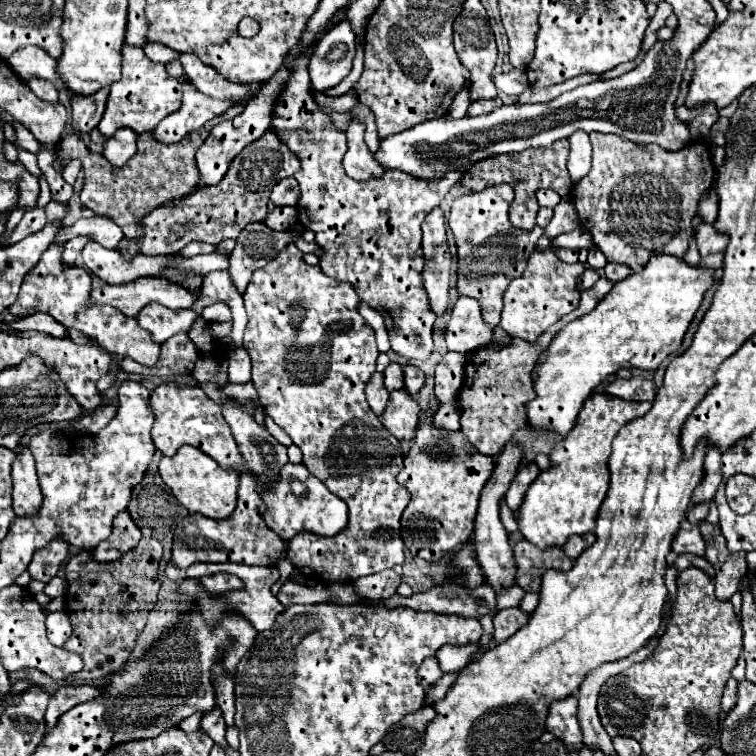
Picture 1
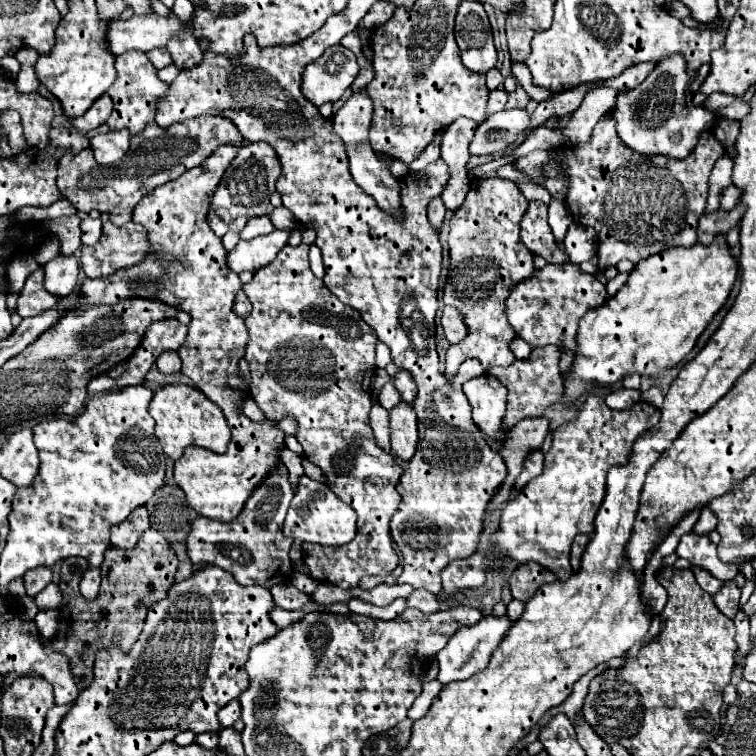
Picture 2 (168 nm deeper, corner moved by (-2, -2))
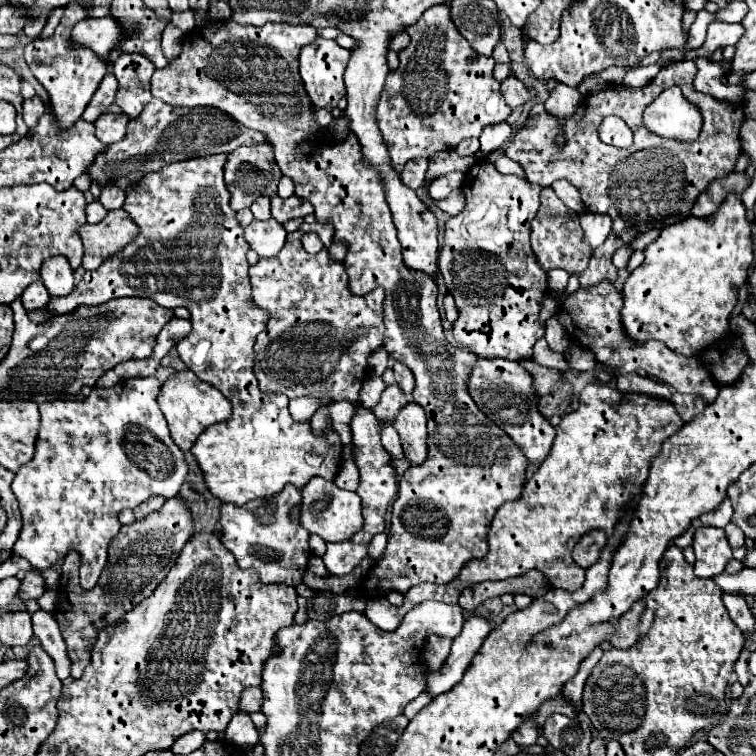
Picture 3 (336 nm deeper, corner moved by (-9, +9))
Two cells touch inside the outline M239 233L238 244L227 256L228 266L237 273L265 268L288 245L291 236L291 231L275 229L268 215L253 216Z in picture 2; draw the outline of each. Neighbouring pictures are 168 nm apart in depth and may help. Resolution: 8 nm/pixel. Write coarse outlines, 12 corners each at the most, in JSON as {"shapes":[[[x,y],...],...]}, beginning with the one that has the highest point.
{"shapes":[[[268,215],[253,216],[240,233],[251,239],[274,231]],[[291,231],[240,239],[227,264],[237,273],[265,268]]]}

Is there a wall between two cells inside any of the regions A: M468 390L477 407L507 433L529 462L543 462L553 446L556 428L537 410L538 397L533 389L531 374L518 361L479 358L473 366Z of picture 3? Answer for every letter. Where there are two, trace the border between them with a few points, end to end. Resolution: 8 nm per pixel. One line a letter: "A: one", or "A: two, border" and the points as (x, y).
A: one

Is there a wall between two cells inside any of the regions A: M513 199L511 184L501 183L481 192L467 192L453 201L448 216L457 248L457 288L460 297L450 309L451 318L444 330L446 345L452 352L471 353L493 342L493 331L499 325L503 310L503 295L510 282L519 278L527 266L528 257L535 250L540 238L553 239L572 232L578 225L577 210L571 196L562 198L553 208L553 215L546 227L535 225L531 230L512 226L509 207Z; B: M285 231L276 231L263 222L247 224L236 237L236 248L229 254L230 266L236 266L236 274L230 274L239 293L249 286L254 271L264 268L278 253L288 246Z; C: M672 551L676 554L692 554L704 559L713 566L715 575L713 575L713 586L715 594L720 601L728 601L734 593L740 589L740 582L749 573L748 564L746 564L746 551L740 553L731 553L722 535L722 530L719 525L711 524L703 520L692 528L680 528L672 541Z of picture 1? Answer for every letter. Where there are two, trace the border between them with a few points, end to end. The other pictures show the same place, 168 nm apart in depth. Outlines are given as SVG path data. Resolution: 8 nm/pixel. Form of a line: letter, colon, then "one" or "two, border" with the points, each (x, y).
A: two, border (460, 295), (475, 297), (479, 301), (483, 318), (494, 327)
B: one
C: two, border (697, 525), (704, 540), (703, 556)

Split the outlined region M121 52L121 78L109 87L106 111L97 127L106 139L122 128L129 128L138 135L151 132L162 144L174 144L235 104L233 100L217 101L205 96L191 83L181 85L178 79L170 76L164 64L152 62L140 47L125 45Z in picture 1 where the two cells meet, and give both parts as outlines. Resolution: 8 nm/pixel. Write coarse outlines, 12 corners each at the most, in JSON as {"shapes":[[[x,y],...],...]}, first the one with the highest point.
{"shapes":[[[125,45],[97,127],[153,132],[179,110],[183,85]],[[185,83],[180,109],[151,134],[162,144],[226,112],[233,100],[217,101]]]}

